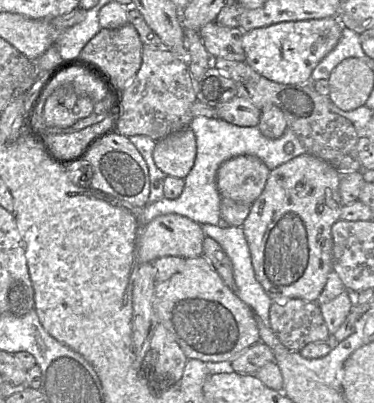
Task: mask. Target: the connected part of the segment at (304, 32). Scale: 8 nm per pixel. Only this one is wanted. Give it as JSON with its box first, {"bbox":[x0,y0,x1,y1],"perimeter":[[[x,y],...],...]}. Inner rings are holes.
{"bbox":[244,16,343,85],"perimeter":[[[336,16],[323,19],[287,21],[244,32],[245,62],[265,78],[286,85],[311,81],[317,64],[337,45],[343,26]]]}

